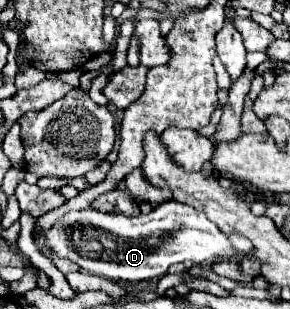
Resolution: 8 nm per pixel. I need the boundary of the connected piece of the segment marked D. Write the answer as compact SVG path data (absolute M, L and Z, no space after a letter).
M167 200L153 208L149 214L123 216L105 214L93 208L63 214L49 230L41 230L39 222L33 224L33 240L41 254L47 250L55 258L67 258L95 276L103 276L111 282L141 282L167 274L167 268L177 262L191 260L193 264L207 262L211 258L243 258L251 254L251 242L237 234L223 234L201 210Z

